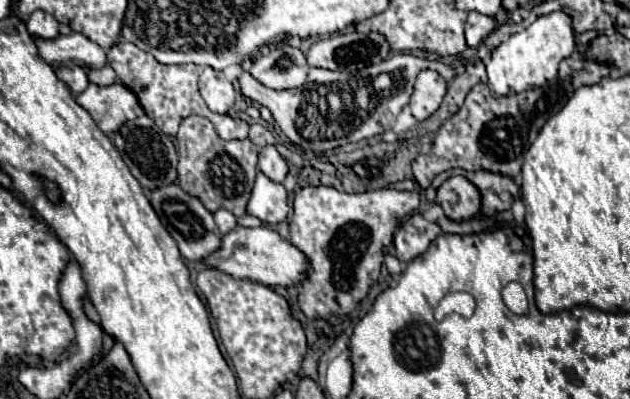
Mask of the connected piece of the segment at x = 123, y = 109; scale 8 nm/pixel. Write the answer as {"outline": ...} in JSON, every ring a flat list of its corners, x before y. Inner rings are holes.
{"outline":[[88,84,88,88,76,96,76,102,90,112,92,120,104,134,116,132,126,120,134,120,134,116,144,114,138,98,124,84]]}

